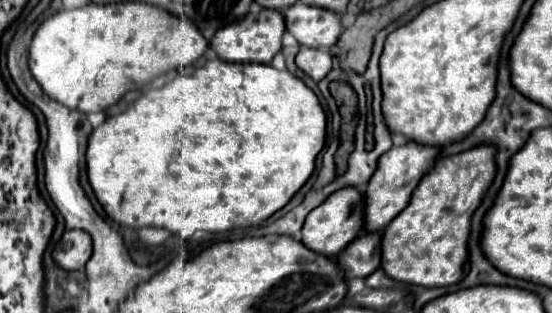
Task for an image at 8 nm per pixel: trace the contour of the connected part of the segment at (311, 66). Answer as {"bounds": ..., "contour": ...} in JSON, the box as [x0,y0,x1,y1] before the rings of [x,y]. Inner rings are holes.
{"bounds":[296,47,332,81],"contour":[[[302,47],[296,55],[296,65],[310,75],[314,81],[322,81],[332,69],[332,55],[326,49],[306,49]]]}

